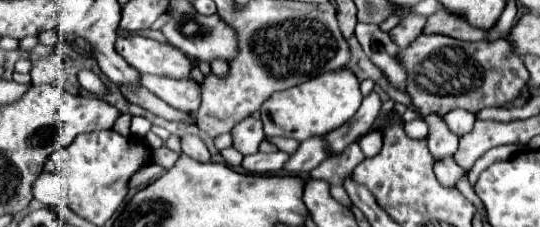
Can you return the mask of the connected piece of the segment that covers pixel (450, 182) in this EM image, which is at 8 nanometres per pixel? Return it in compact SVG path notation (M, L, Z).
M453 158L435 162L435 176L447 188L455 188L457 182L463 178L463 174L465 174L465 170L459 168L459 164L455 164Z

